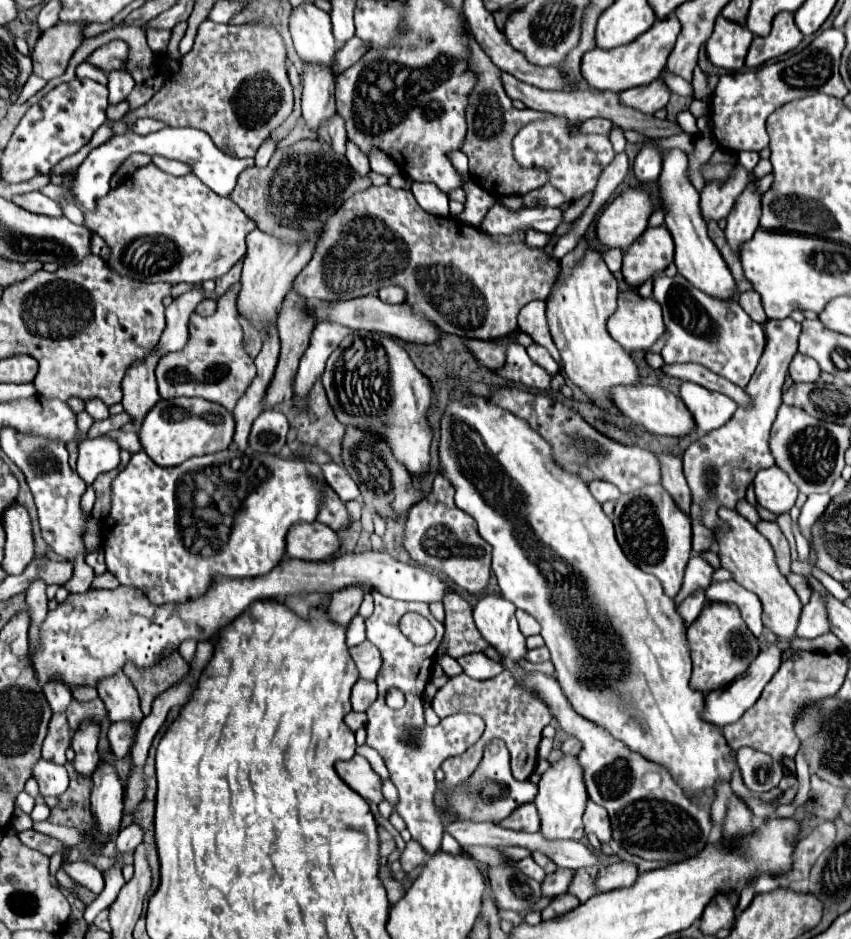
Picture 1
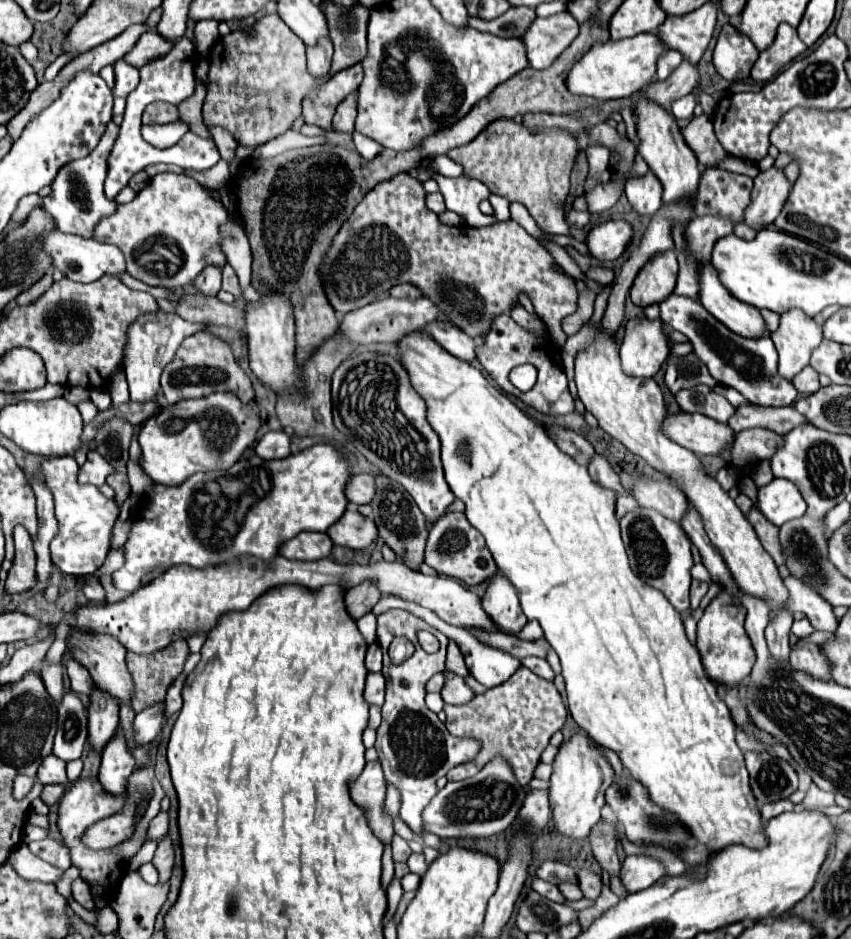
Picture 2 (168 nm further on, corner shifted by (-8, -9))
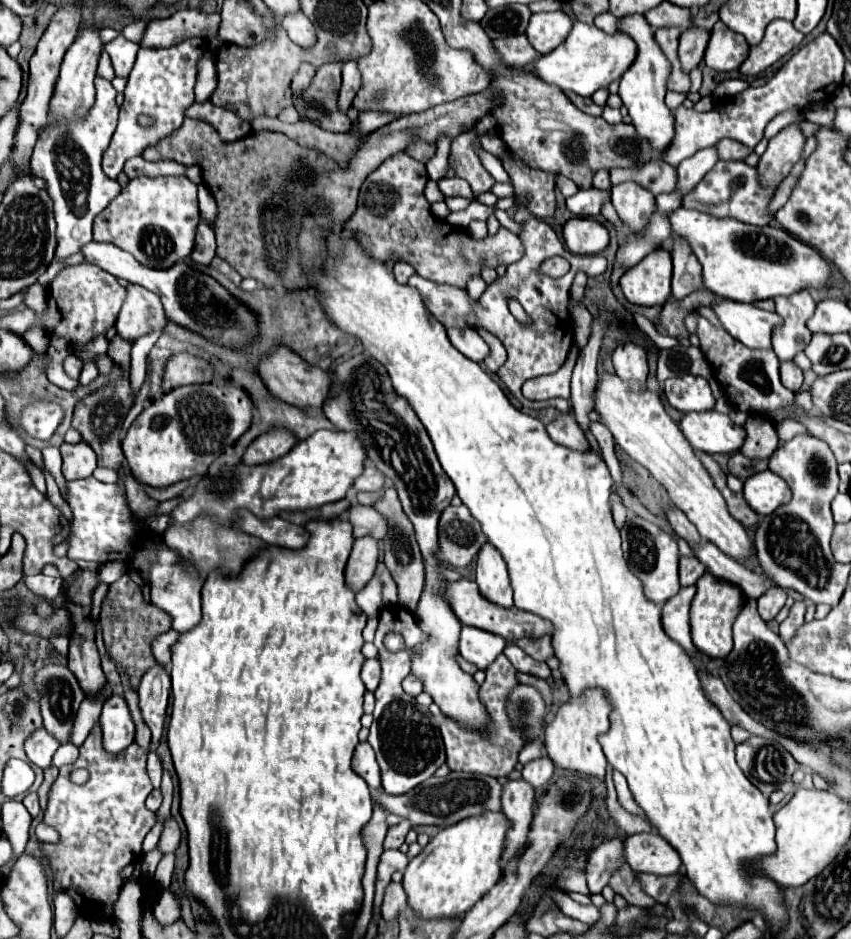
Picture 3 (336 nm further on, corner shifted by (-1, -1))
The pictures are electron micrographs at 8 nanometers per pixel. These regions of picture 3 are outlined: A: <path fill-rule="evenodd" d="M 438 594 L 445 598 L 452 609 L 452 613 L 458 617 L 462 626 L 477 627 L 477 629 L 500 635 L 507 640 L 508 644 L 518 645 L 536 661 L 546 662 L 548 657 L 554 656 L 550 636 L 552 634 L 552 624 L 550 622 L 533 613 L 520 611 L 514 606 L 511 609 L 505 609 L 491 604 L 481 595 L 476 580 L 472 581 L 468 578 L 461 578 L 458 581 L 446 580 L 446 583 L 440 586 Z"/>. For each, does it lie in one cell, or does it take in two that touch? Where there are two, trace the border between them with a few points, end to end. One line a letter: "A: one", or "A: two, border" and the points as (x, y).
A: two, border (549, 634), (542, 634), (538, 637), (516, 637), (512, 643)

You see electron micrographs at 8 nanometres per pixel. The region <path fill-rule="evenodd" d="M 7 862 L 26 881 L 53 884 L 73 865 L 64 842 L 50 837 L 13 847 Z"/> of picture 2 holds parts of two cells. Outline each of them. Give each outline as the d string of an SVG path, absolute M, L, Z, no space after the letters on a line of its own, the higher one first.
M44 838L42 841L33 841L27 844L31 853L39 859L43 859L53 867L61 869L62 872L69 869L73 864L70 857L70 851L61 839Z
M24 842L11 849L7 862L26 881L54 884L63 875L61 869L53 867L31 853Z

